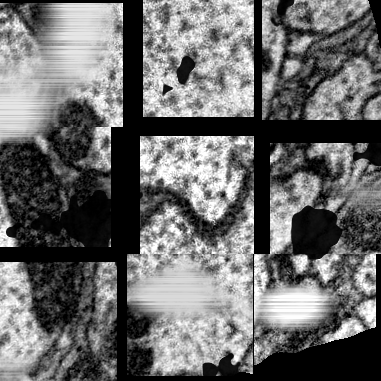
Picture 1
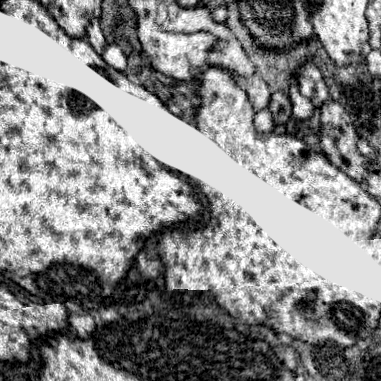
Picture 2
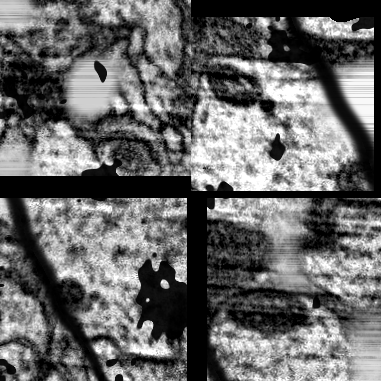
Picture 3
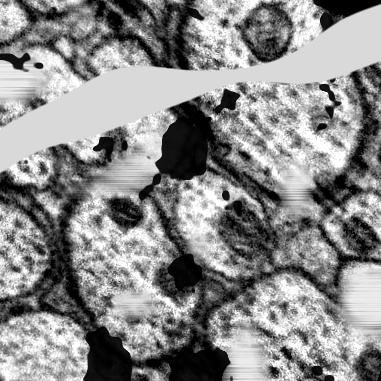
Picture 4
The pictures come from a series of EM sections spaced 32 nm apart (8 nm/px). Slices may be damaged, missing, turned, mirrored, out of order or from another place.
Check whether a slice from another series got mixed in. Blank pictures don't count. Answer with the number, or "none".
4

